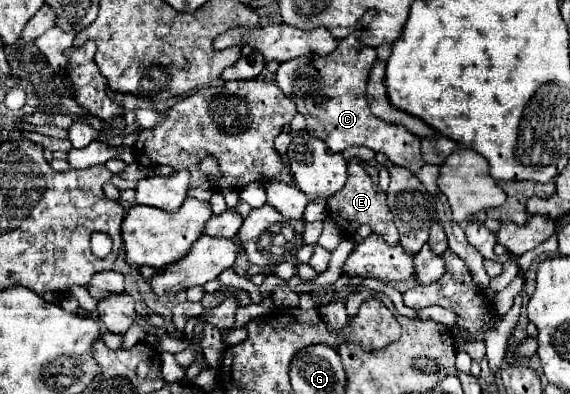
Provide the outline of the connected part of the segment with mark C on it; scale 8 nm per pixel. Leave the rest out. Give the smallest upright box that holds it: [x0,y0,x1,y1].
[275,48,489,288]

